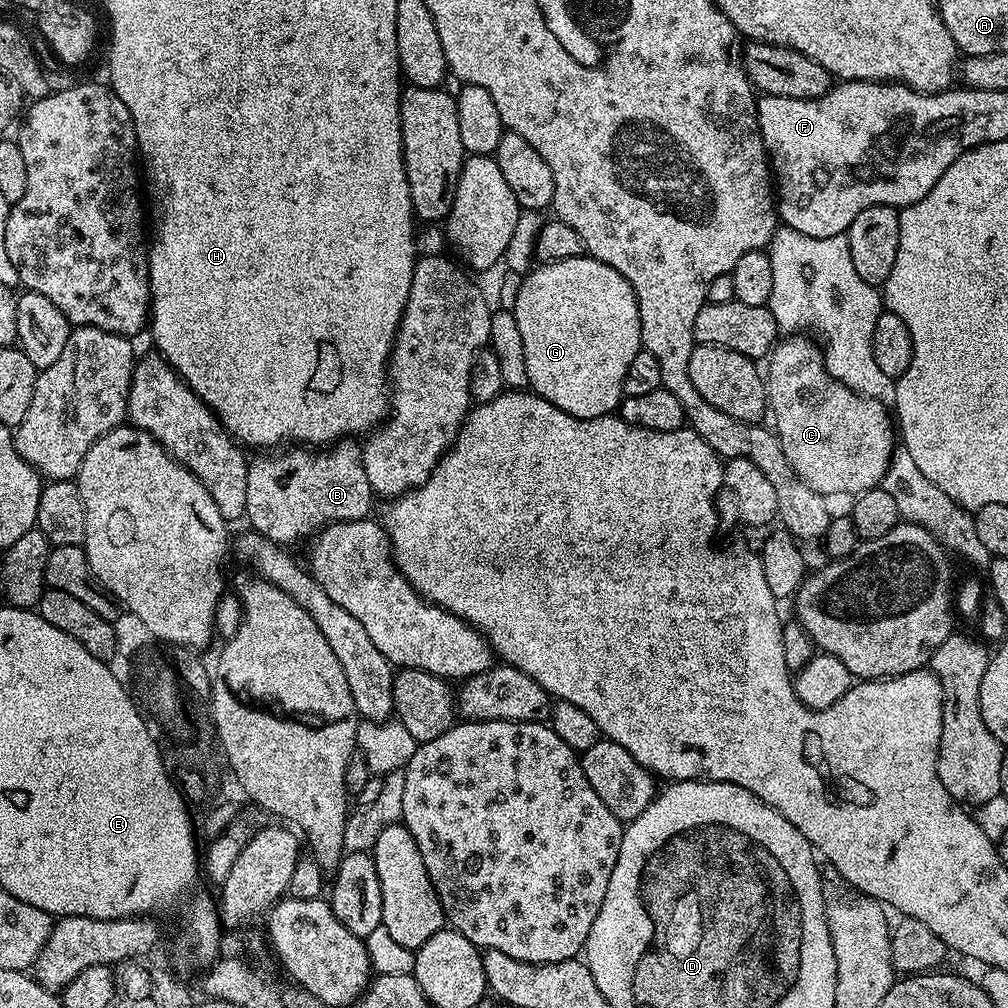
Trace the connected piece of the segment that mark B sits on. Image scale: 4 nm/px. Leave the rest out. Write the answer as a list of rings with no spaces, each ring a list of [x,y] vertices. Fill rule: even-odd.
[[[345,438],[337,440],[331,446],[321,447],[319,450],[313,450],[308,446],[292,446],[287,450],[272,450],[267,454],[260,454],[257,460],[253,459],[248,466],[248,481],[246,482],[246,510],[244,511],[247,523],[251,531],[262,534],[270,542],[279,544],[281,546],[292,546],[288,544],[296,544],[299,540],[307,541],[309,537],[325,528],[328,524],[337,524],[338,522],[346,522],[347,520],[363,520],[369,515],[368,512],[372,508],[372,500],[374,501],[374,493],[370,486],[370,478],[366,478],[366,466],[362,466],[362,454],[364,453],[363,447],[357,443],[355,439]]]

